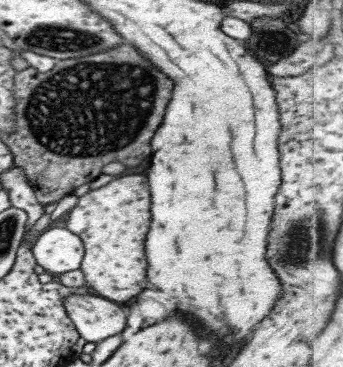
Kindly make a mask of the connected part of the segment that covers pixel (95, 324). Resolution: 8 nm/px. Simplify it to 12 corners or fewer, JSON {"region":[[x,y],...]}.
{"region":[[90,292],[63,307],[78,337],[103,341],[125,328],[115,302]]}

